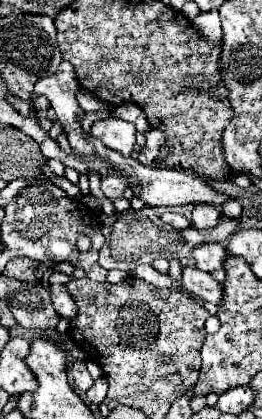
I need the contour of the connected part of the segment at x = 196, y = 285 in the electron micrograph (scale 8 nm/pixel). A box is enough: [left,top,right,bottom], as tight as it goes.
[183,267,223,305]

